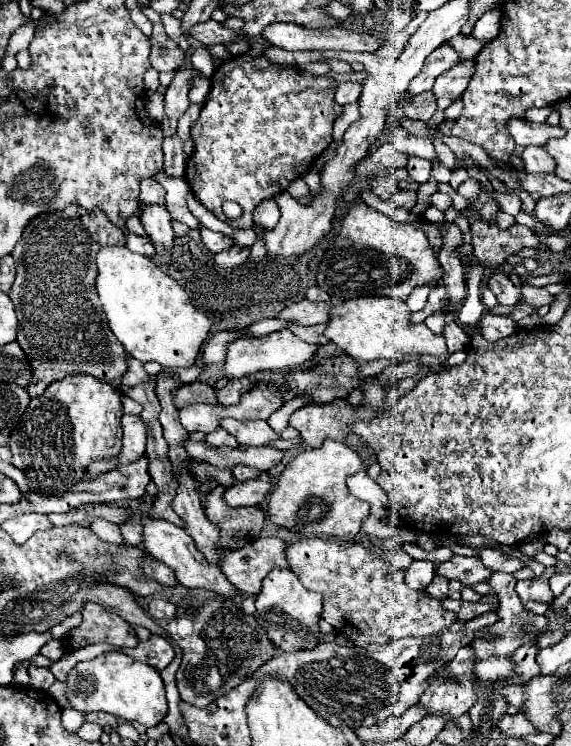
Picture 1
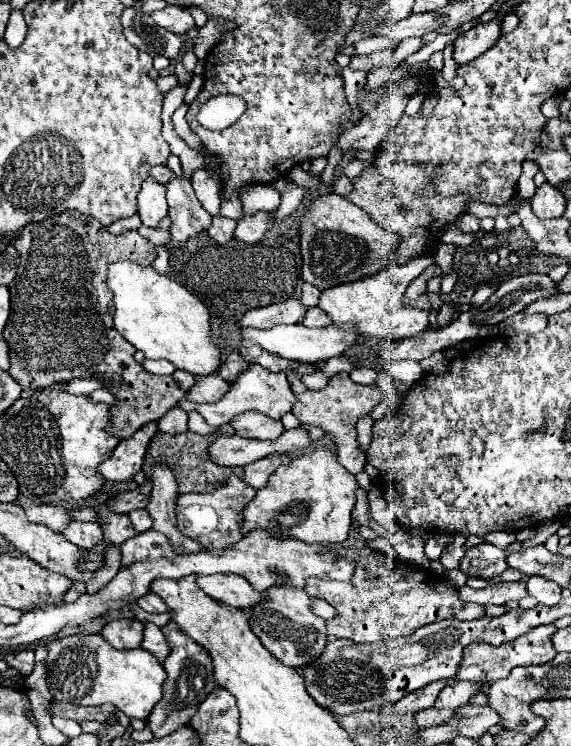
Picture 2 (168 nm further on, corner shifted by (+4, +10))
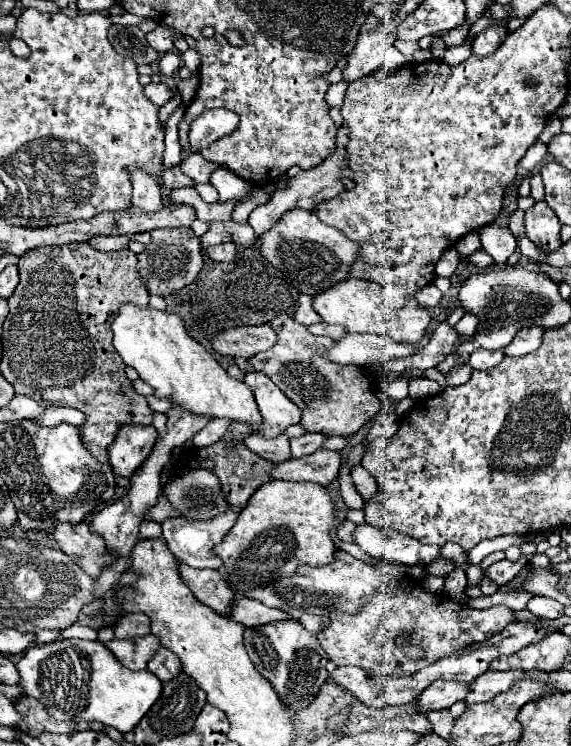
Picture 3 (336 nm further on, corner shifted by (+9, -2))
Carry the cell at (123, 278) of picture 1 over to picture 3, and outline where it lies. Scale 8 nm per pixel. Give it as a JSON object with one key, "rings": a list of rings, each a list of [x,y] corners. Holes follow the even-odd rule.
{"rings":[[[124,302],[112,324],[114,348],[122,356],[126,366],[132,366],[138,376],[154,388],[158,398],[168,396],[178,406],[186,406],[194,414],[208,414],[212,418],[232,418],[234,424],[224,436],[228,446],[244,440],[252,434],[254,426],[262,424],[260,412],[254,404],[254,396],[244,382],[228,376],[228,372],[216,362],[212,352],[196,342],[184,328],[180,314],[168,310],[154,310],[150,306],[136,306]]]}

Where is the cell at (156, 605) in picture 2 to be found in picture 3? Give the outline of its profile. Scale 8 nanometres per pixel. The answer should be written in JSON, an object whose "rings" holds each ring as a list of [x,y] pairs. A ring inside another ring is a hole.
{"rings":[[[132,612],[122,616],[114,626],[116,638],[130,638],[130,636],[144,636],[150,632],[150,618],[142,612]]]}

